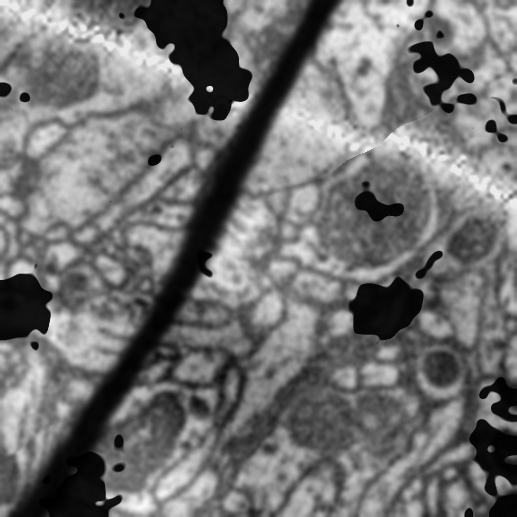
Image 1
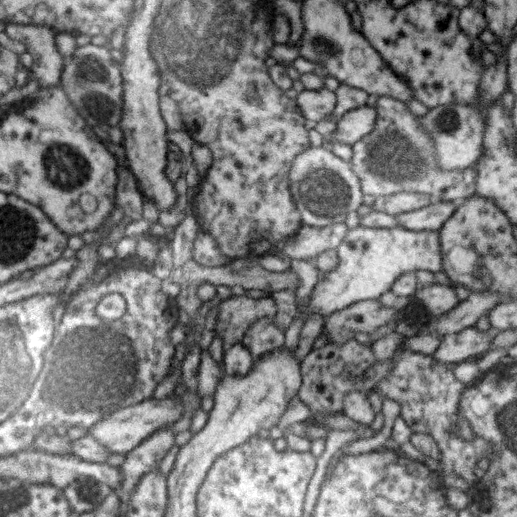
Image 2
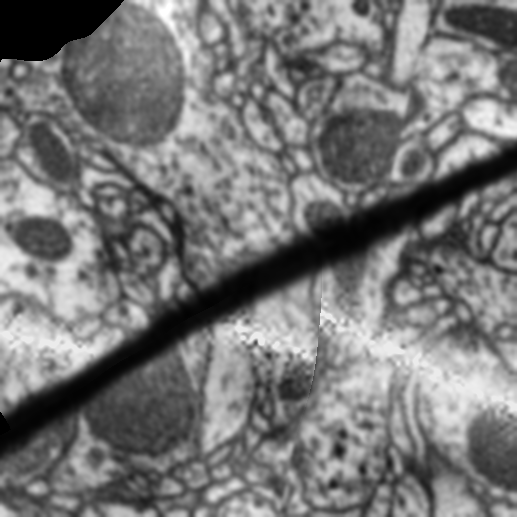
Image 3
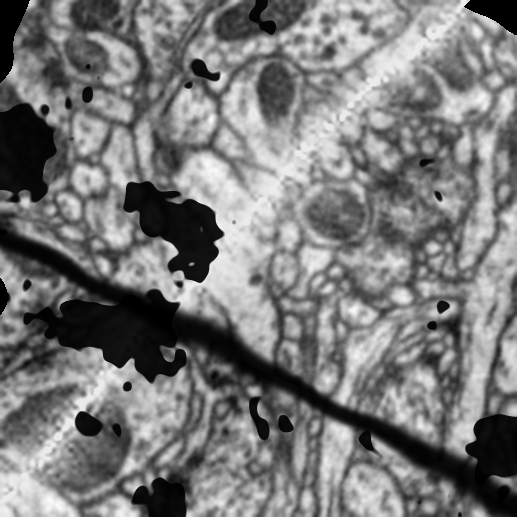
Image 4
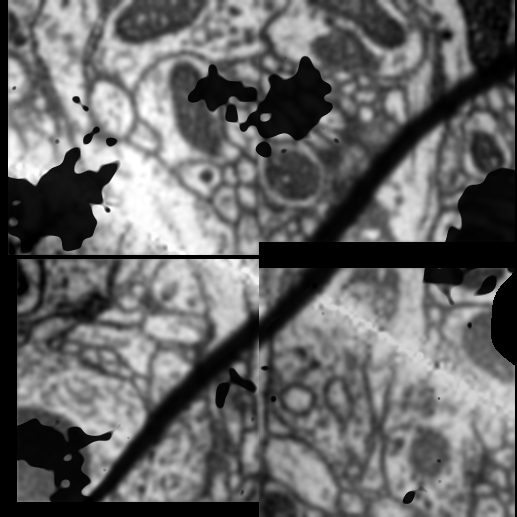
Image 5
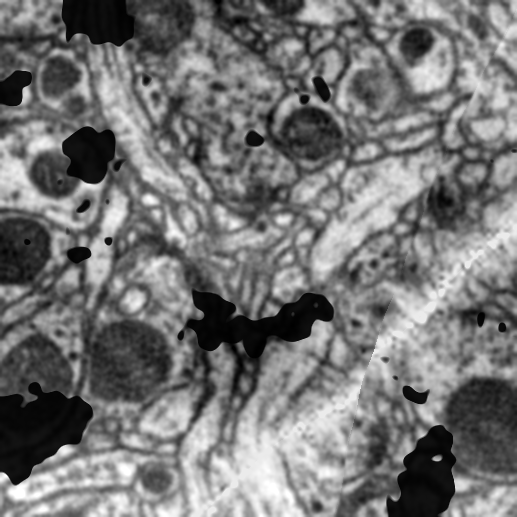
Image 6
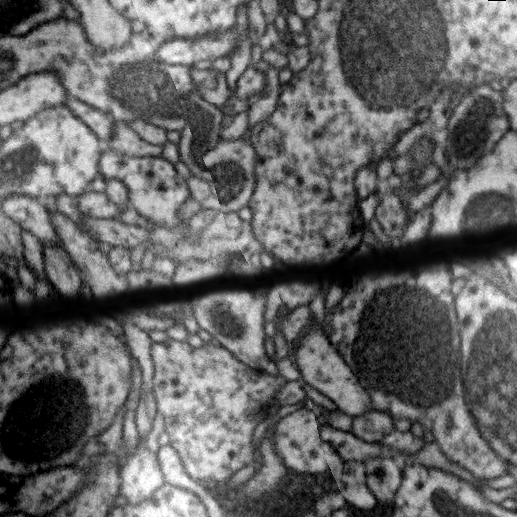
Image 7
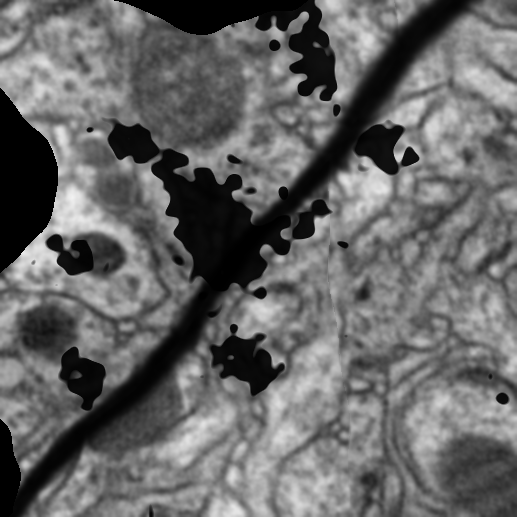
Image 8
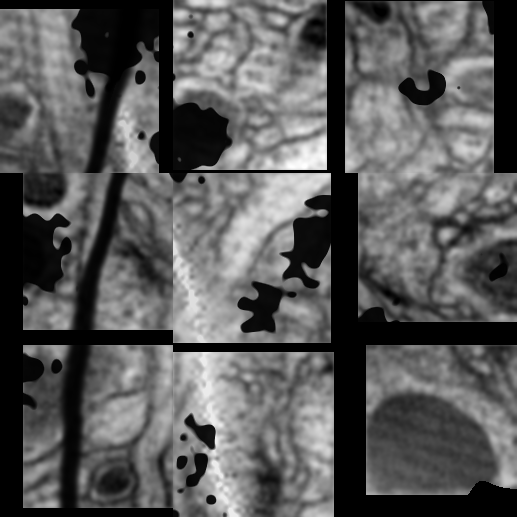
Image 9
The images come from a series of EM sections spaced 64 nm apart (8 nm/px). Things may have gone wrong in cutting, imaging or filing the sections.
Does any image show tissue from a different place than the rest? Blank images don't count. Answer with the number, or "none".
1

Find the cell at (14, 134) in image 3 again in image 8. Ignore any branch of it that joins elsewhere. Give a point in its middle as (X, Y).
(62, 135)

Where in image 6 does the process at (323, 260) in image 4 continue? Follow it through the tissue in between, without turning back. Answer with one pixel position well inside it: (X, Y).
(262, 288)

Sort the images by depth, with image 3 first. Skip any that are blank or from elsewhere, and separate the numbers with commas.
3, 7, 8, 2, 6, 9, 4, 5

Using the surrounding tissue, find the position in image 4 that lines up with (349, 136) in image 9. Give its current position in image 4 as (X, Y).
(204, 167)

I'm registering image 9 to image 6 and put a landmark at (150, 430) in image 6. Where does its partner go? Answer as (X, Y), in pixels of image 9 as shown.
(102, 435)

